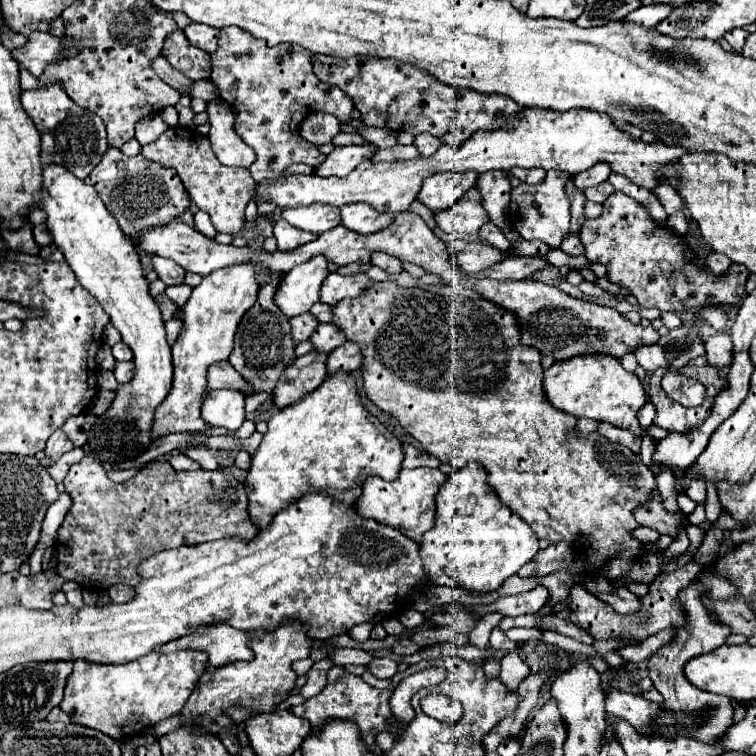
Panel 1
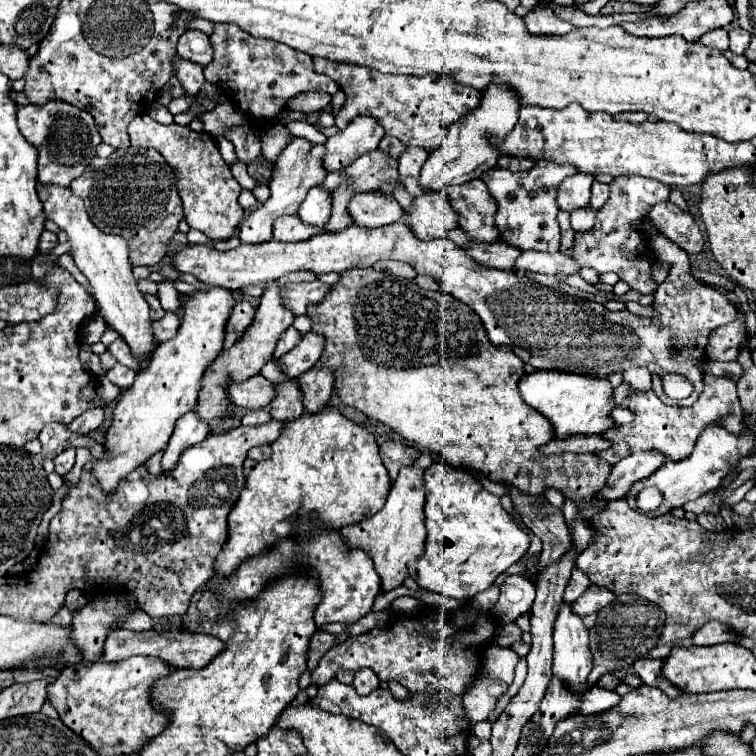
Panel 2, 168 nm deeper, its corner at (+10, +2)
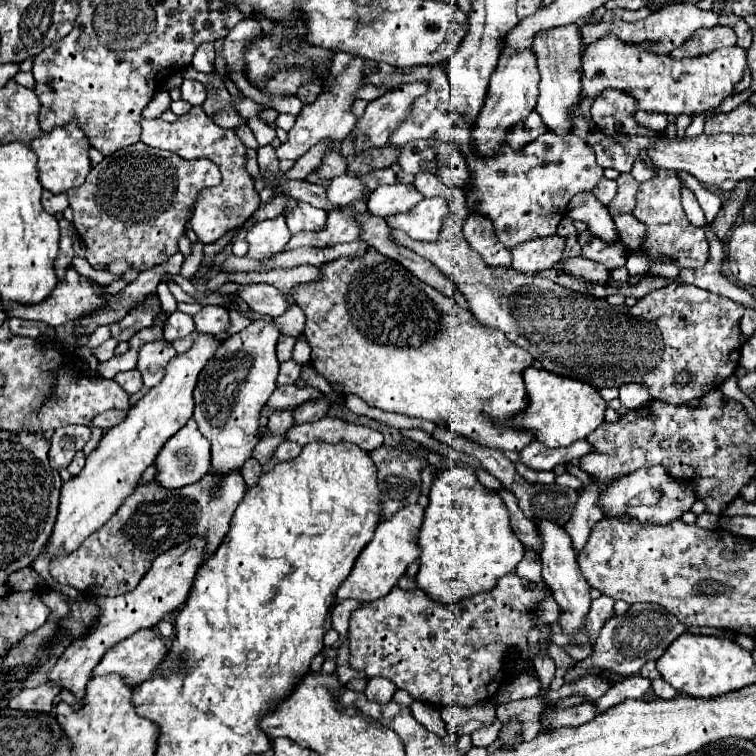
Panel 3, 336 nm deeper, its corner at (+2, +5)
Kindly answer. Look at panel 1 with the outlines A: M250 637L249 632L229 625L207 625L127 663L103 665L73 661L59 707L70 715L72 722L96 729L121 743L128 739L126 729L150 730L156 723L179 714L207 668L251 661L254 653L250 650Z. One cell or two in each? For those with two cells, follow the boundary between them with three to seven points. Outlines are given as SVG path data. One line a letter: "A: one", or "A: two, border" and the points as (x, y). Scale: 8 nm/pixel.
A: two, border (153, 650), (165, 653), (180, 649), (202, 650), (206, 654), (207, 662), (210, 666)

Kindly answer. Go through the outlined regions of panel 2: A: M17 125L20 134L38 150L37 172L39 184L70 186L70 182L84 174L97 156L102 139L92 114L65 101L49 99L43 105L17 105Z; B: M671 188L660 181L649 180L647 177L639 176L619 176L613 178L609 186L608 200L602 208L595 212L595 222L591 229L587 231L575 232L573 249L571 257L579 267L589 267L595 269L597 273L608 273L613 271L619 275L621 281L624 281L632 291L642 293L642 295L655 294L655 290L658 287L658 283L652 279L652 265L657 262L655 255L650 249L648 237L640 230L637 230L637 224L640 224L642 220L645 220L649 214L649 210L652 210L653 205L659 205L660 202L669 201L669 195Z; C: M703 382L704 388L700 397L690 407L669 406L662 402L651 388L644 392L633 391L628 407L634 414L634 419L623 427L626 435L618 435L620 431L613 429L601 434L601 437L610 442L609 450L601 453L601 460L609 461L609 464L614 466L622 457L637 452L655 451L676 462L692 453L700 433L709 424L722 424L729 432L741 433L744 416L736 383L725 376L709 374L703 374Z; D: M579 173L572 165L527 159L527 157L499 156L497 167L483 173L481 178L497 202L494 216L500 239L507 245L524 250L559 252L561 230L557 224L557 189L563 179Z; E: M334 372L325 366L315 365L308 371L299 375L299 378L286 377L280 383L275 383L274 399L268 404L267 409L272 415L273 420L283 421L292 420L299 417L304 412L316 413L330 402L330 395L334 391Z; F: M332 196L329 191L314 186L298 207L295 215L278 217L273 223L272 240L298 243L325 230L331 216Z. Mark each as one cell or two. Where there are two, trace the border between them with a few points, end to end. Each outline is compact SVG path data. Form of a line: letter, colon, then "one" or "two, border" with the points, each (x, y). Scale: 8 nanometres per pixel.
A: one
B: one
C: one
D: two, border (534, 162), (529, 169), (518, 172), (497, 167)
E: two, border (299, 378), (297, 383), (301, 391), (302, 405), (305, 411)
F: two, border (294, 215), (306, 224), (315, 225), (320, 230)

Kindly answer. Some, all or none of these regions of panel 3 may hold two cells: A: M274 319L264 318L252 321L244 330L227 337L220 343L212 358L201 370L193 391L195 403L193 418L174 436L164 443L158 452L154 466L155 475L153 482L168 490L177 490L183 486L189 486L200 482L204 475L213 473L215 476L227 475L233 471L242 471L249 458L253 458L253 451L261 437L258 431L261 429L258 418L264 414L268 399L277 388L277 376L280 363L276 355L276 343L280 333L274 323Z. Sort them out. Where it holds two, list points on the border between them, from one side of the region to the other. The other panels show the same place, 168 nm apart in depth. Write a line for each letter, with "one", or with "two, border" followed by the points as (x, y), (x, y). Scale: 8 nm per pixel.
A: two, border (193, 418), (199, 431), (209, 441), (211, 472)

